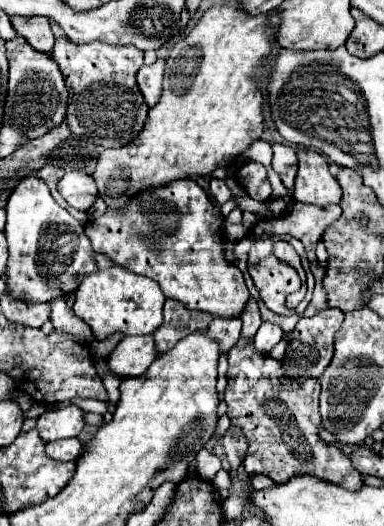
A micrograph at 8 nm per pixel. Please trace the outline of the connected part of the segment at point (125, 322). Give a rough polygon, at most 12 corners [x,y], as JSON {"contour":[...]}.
{"contour":[[114,265],[80,283],[74,315],[98,341],[154,333],[158,283]]}

